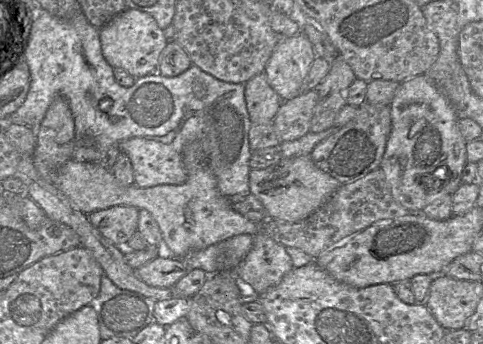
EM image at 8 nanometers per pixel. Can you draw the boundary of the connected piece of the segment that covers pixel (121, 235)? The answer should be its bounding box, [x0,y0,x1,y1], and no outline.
[88,205,139,248]

